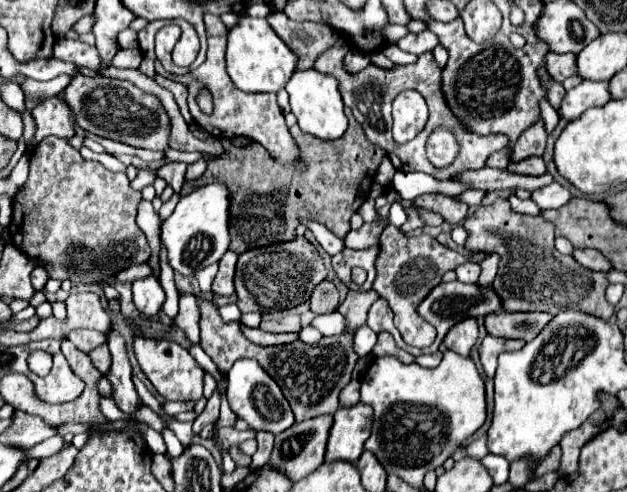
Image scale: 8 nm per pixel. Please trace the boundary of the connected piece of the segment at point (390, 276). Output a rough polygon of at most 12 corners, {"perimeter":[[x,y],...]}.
{"perimeter":[[433,236],[379,238],[373,290],[409,346],[435,340],[415,308],[447,270],[479,262]]}

